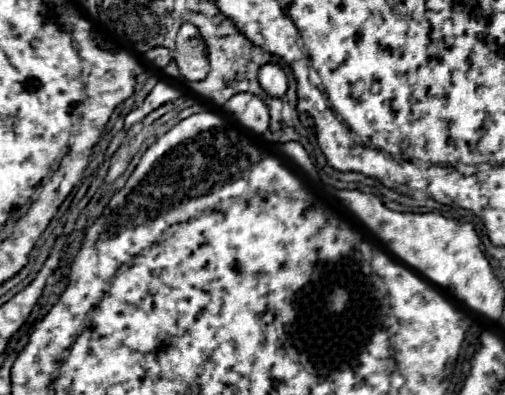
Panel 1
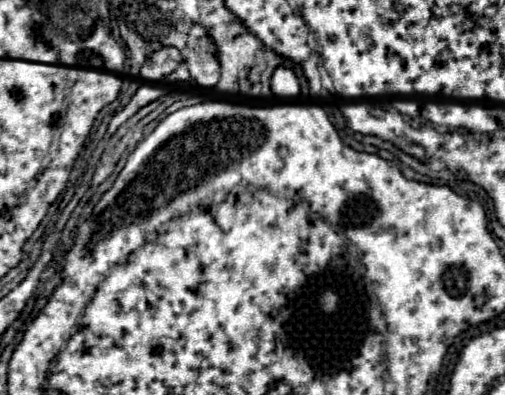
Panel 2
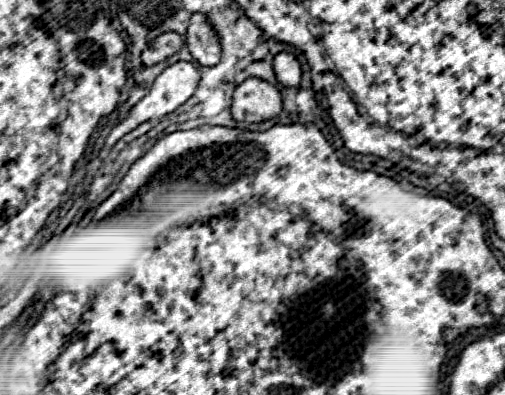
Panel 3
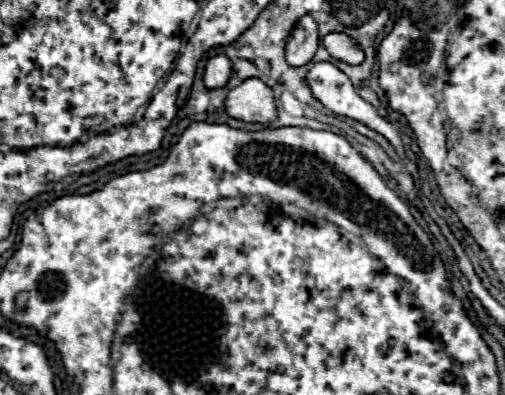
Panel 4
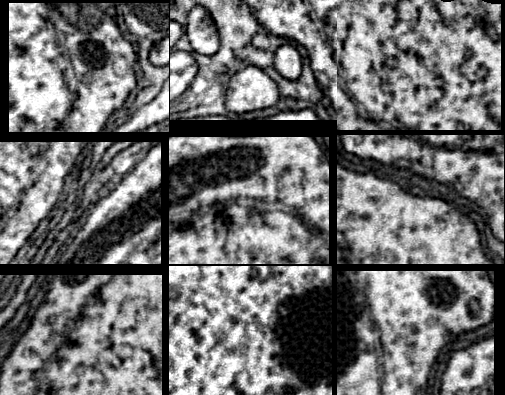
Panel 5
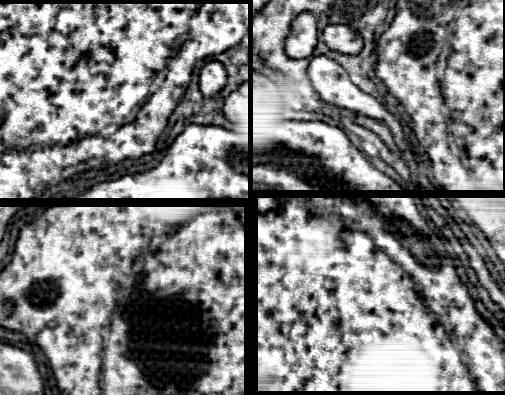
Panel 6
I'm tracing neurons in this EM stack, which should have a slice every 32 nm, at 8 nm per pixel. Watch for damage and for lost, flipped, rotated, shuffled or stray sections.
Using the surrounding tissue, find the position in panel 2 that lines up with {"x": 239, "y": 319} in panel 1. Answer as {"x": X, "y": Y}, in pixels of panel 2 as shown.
{"x": 234, "y": 320}

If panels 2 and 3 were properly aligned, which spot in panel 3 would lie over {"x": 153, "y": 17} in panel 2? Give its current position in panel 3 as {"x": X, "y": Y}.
{"x": 154, "y": 5}

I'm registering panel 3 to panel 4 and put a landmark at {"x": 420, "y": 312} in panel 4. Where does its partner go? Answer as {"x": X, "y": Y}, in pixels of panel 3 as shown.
{"x": 84, "y": 312}

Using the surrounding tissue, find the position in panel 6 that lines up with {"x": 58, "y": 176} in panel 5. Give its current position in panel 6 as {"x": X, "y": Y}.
{"x": 436, "y": 159}

